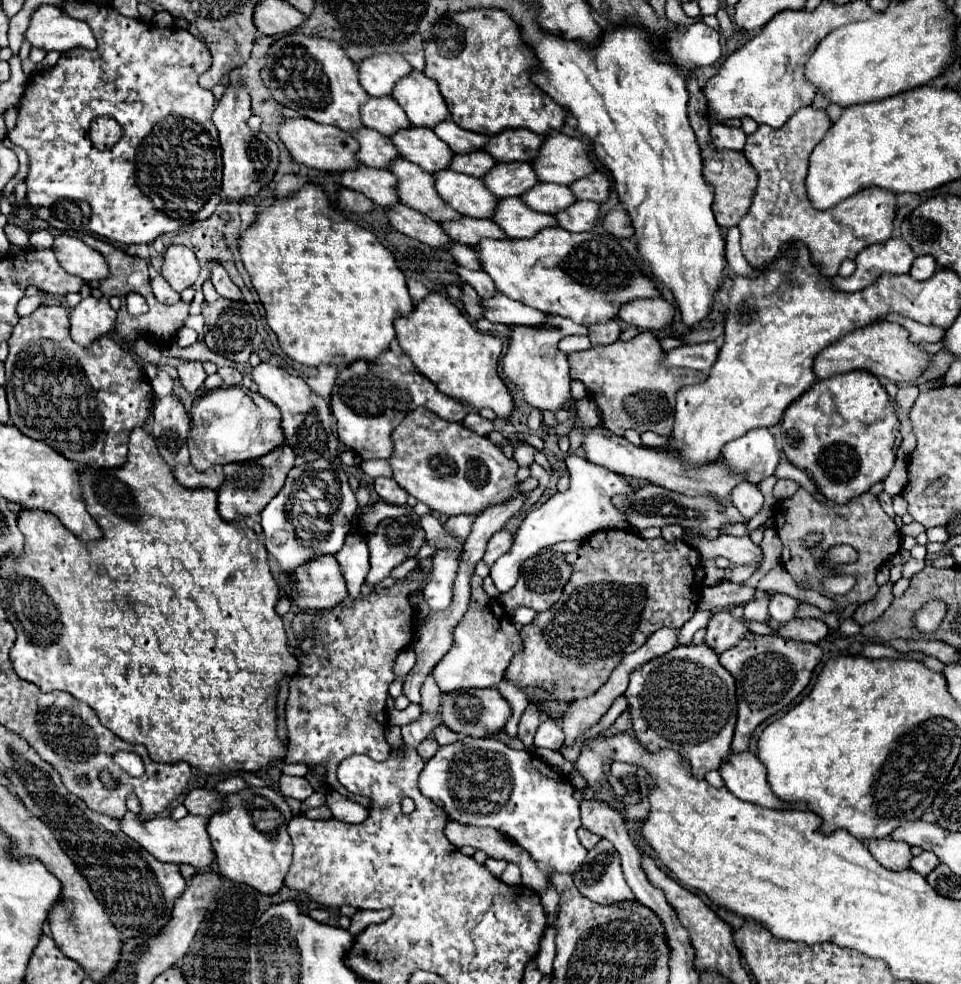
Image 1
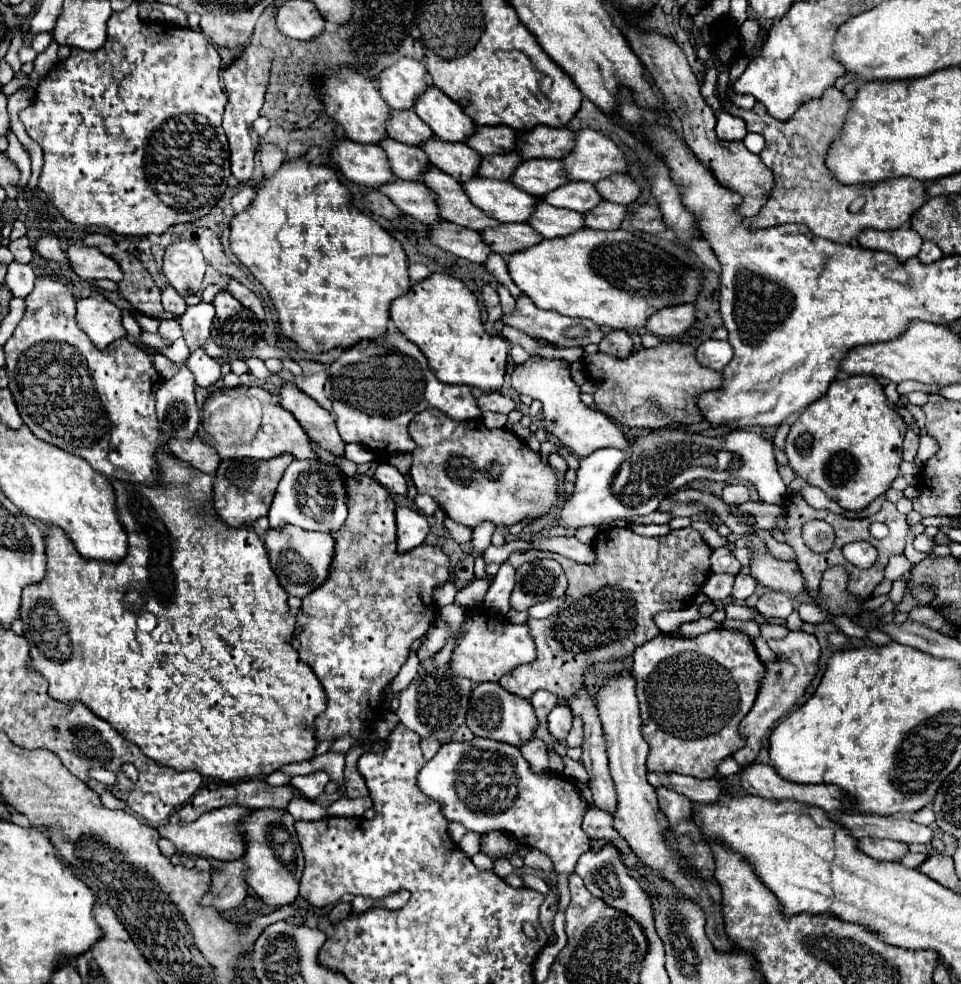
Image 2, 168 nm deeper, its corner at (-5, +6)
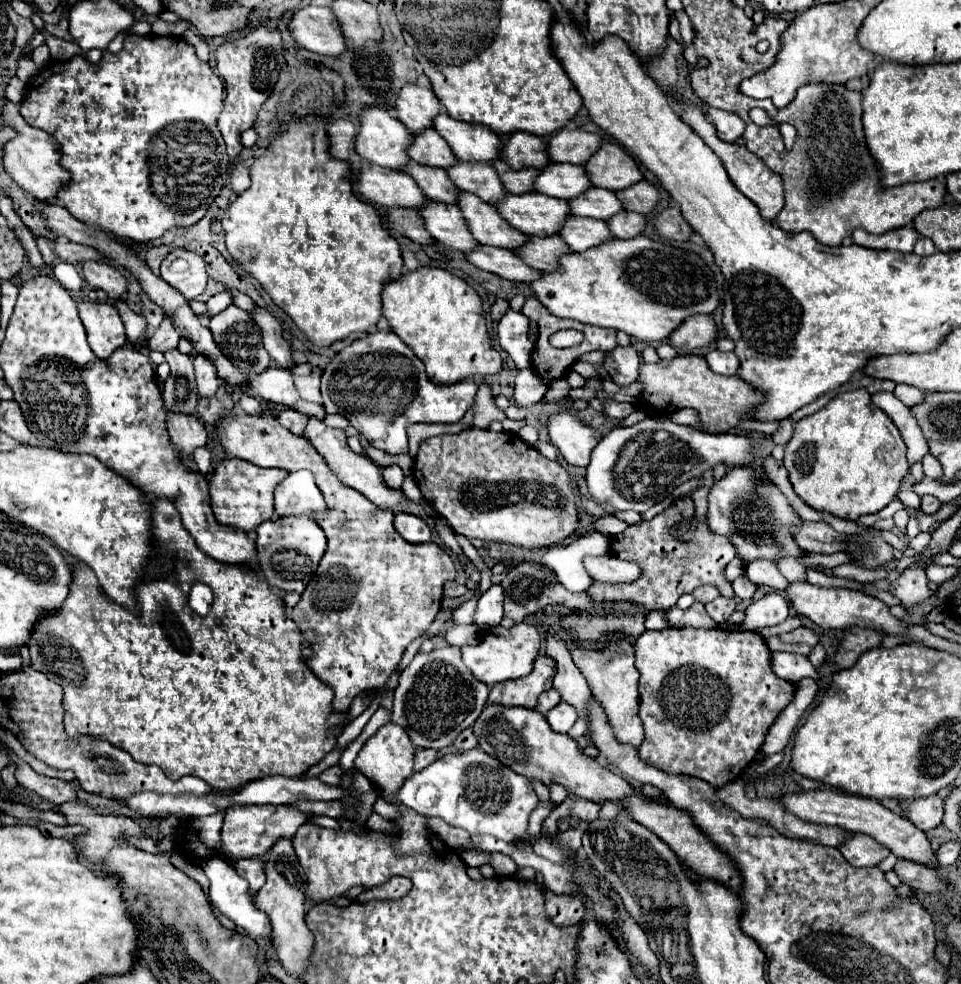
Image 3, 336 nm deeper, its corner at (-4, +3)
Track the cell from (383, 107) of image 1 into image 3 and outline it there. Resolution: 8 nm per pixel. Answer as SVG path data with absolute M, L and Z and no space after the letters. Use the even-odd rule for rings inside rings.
M425 130L423 134L415 136L415 140L409 148L409 156L417 164L431 166L431 168L447 170L453 164L457 164L455 154L451 152L449 144L439 136L437 130Z

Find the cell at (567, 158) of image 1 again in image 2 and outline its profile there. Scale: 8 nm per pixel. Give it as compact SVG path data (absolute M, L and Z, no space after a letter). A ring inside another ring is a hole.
M594 129L576 131L574 149L562 159L572 181L596 183L614 173L626 173L624 153L602 133Z

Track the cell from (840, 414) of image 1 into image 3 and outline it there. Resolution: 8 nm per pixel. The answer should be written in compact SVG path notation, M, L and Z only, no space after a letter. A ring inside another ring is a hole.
M865 388L841 392L819 412L795 422L795 434L785 448L785 468L797 496L819 512L829 512L845 520L857 520L865 514L883 510L899 492L903 478L909 472L905 442L893 420L879 408L871 408L871 396Z

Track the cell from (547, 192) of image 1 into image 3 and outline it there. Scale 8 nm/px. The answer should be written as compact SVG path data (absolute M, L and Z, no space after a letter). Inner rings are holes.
M589 188L583 196L569 200L569 206L575 216L589 216L597 220L609 220L623 210L623 204L615 192L605 188Z

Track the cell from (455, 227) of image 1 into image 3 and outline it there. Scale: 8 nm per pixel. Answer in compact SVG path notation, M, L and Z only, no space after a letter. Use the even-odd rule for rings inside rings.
M549 236L549 238L529 238L529 242L515 250L515 254L529 264L531 268L539 272L555 272L557 270L557 258L569 254L569 246L559 240L559 236Z

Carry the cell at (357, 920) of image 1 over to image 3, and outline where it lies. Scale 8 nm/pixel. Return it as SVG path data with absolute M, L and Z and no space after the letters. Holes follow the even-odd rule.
M391 876L387 884L381 884L377 888L369 888L357 896L357 902L367 902L367 900L395 900L405 896L411 890L411 880L405 876Z

